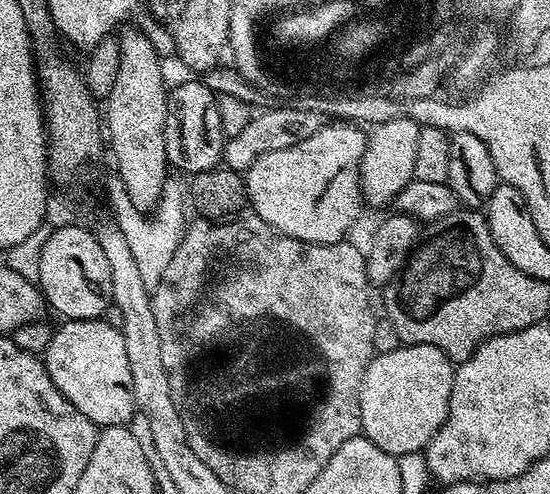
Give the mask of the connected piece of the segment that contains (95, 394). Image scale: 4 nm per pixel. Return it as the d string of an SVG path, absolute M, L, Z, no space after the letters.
M102 319L89 321L62 322L60 329L56 328L51 335L51 342L47 352L42 354L41 360L46 365L53 383L97 427L109 425L127 425L136 416L135 396L133 395L133 375L129 375L129 355L125 355L125 339L120 330L114 329Z

